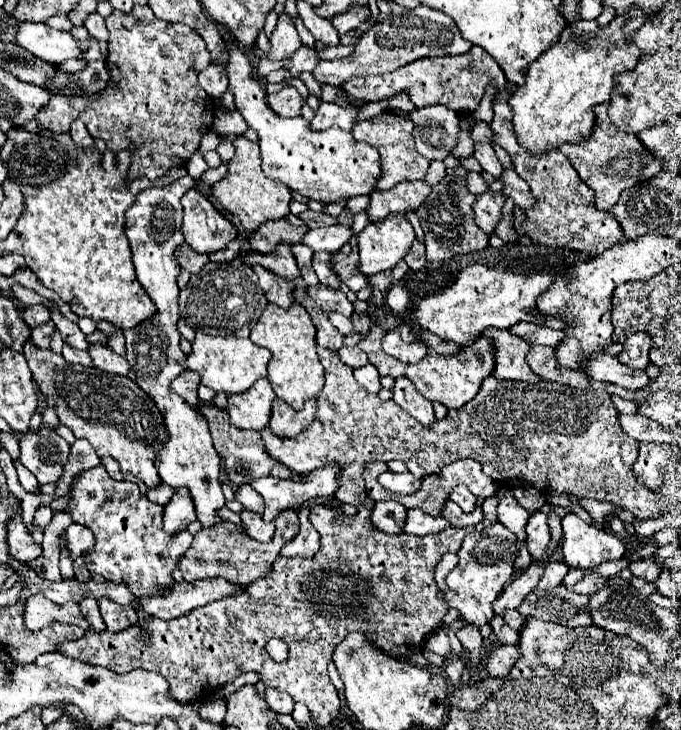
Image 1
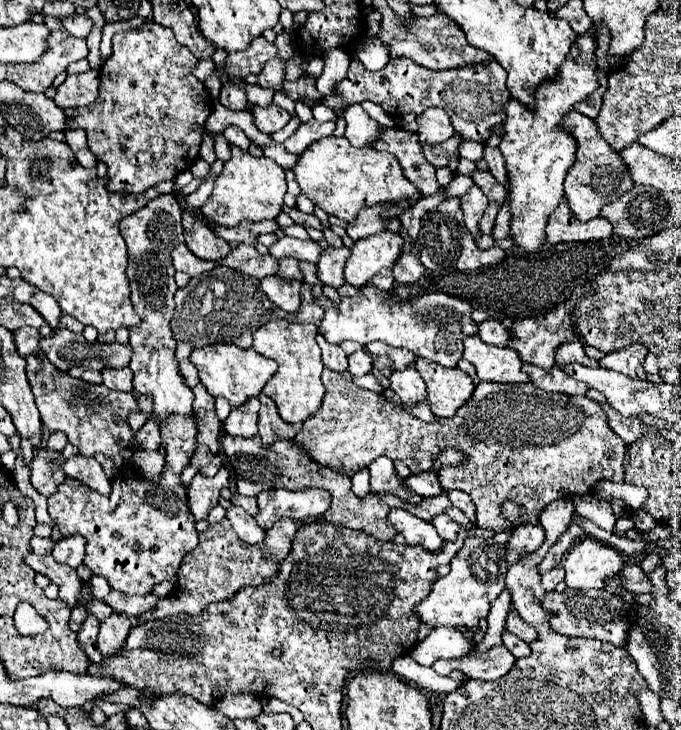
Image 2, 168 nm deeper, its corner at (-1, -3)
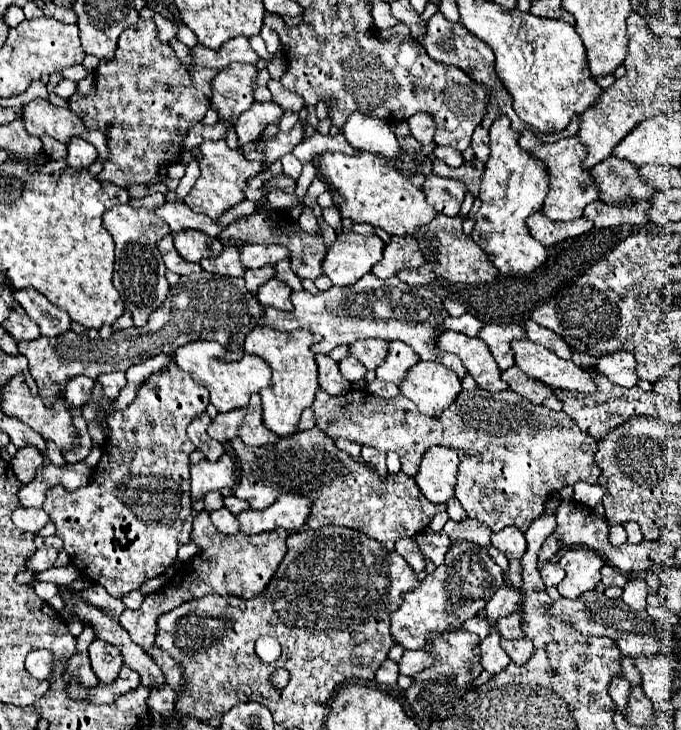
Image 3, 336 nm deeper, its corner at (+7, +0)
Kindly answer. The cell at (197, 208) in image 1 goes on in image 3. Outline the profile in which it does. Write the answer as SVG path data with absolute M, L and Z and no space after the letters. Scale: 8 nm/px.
M185 229L173 233L175 247L179 255L187 261L201 261L205 257L219 257L223 253L223 245L219 239L211 239L201 231L195 229Z

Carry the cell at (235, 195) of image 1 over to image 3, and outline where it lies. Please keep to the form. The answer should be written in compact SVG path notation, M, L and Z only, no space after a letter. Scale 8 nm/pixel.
M203 141L201 153L203 153L203 159L199 161L201 177L197 179L189 195L183 199L183 203L195 213L219 219L233 205L245 201L245 189L249 187L247 181L261 173L261 161L247 161L239 149L229 149L225 141Z

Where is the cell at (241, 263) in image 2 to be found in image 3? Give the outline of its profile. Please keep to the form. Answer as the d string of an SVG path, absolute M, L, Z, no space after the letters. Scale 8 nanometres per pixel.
M227 247L215 259L203 259L201 267L211 271L211 273L219 273L219 275L231 275L231 277L243 277L245 275L245 267L241 265L237 247Z

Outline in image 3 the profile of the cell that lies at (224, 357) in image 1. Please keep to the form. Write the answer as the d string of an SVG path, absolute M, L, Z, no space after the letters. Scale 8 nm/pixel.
M193 341L175 351L175 363L209 391L211 403L221 413L245 407L249 403L249 397L253 393L259 393L271 381L271 367L263 357L243 353L239 361L223 361L223 355L227 355L227 349L221 347L217 341Z

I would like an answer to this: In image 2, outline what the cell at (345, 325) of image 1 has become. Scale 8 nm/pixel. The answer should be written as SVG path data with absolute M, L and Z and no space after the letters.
M365 284L359 288L361 292L357 296L341 296L339 302L331 302L329 298L321 296L315 298L315 304L321 306L325 310L321 322L319 322L319 332L325 336L325 340L329 344L339 344L343 340L355 340L359 344L369 344L371 340L379 340L385 342L389 346L397 346L397 348L407 348L411 352L415 352L415 356L433 360L445 368L455 368L457 362L461 360L459 354L463 352L463 344L461 340L467 334L477 334L477 324L471 320L471 304L459 298L451 298L449 294L443 292L427 292L417 296L407 298L405 302L393 292L383 292L379 288L373 288L373 284Z

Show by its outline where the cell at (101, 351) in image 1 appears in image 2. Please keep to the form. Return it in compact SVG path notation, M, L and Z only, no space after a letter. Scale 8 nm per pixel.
M105 368L103 370L103 384L111 390L121 390L121 392L131 392L133 384L131 384L133 376L129 368Z

